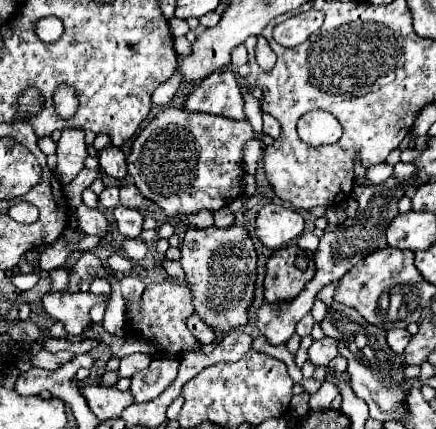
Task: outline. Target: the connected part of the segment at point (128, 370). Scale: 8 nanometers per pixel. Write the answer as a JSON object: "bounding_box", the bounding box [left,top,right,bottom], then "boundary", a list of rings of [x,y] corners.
{"bounding_box":[117,353,151,377],"boundary":[[[133,353],[133,355],[121,359],[121,365],[119,365],[117,373],[119,373],[119,377],[133,377],[137,371],[145,369],[149,365],[149,361],[151,361],[149,355],[145,355],[145,353]]]}

